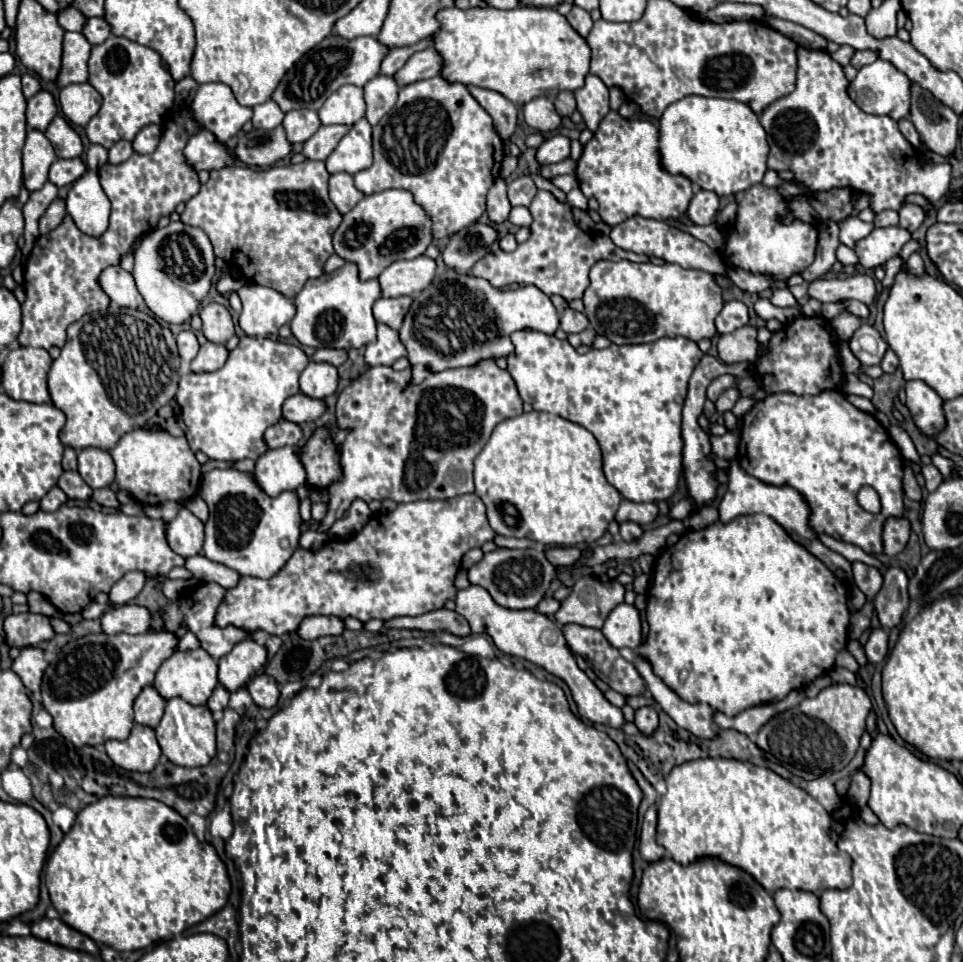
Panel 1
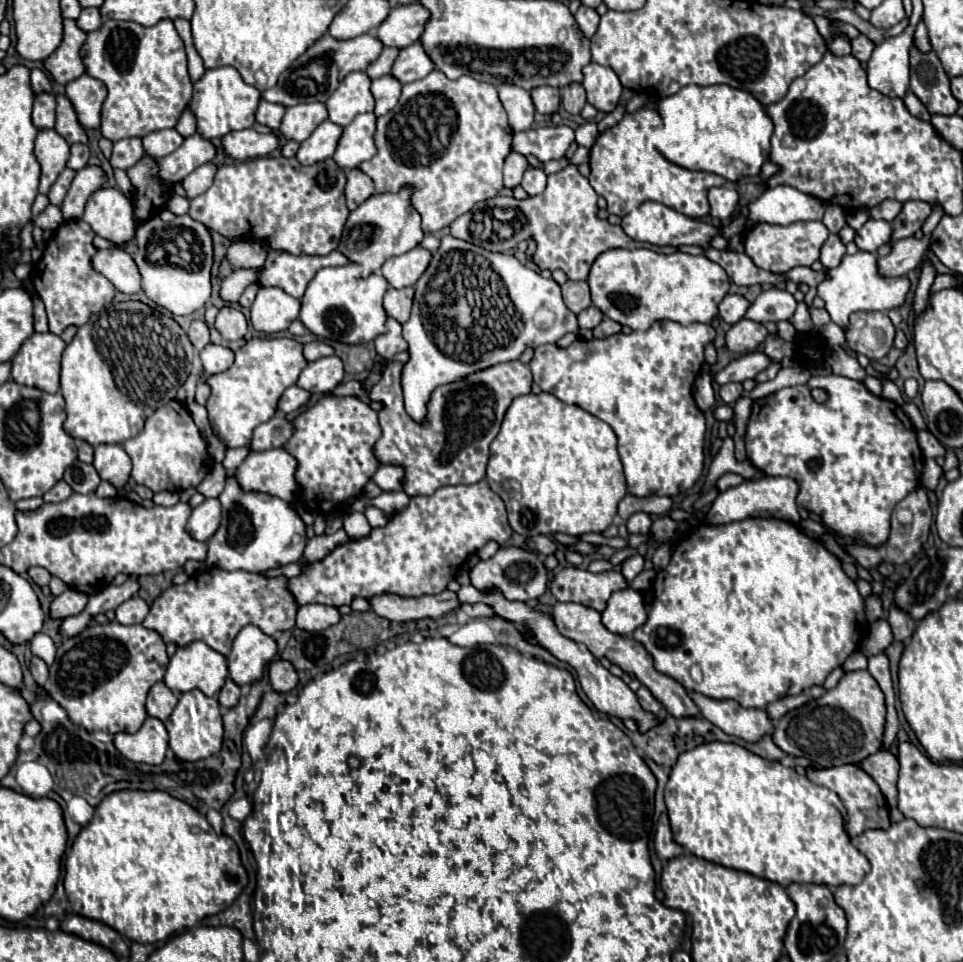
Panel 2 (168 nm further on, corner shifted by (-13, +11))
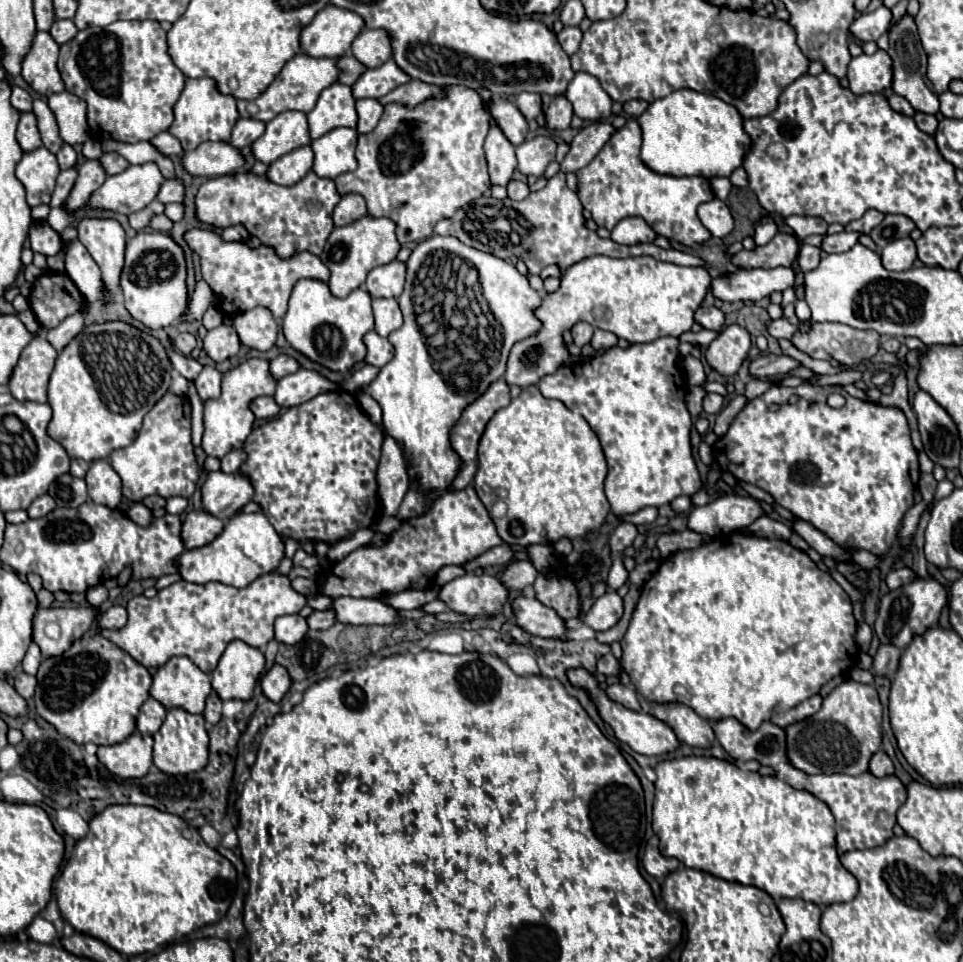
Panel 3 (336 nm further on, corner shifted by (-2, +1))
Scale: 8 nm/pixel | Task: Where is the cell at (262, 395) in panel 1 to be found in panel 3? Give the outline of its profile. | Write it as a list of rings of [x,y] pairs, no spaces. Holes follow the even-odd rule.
[[[250,359],[224,373],[222,395],[218,399],[204,403],[202,449],[206,451],[206,455],[222,459],[228,451],[242,447],[246,437],[252,433],[252,423],[254,423],[254,413],[250,411],[248,403],[258,395],[274,395],[274,383],[276,381],[270,379],[268,373],[268,361],[264,359]]]

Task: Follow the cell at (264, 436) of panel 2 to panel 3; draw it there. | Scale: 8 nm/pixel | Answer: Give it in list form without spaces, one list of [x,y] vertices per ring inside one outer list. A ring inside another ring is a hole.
[[[242,449],[230,451],[228,455],[224,455],[220,459],[220,471],[224,471],[224,473],[238,473],[238,469],[240,469],[244,459],[246,459],[246,453]]]

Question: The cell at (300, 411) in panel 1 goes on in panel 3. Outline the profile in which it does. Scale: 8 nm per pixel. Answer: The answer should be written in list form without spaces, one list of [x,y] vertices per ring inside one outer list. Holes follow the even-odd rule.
[[[256,397],[250,401],[250,409],[258,419],[272,419],[280,413],[280,407],[274,403],[274,397]]]

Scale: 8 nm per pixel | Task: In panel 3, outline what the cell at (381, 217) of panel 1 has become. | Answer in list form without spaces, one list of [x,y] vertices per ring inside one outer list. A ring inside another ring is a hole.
[[[362,217],[346,227],[336,227],[326,241],[326,247],[320,255],[322,263],[330,269],[328,287],[334,297],[346,297],[350,291],[358,289],[364,281],[368,271],[374,267],[386,265],[396,259],[400,243],[394,235],[394,223],[390,219],[374,219]]]

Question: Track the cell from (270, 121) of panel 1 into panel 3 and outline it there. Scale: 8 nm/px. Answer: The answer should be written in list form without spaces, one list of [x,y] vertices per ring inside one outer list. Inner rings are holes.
[[[238,119],[230,137],[230,145],[236,149],[252,145],[264,131],[264,123],[256,119]]]

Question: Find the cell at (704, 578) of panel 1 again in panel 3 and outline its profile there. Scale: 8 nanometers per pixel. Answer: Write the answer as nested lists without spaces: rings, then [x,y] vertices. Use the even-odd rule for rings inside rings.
[[[736,531],[726,537],[712,539],[696,549],[678,551],[662,561],[658,571],[642,585],[640,593],[642,595],[636,603],[628,631],[624,633],[620,643],[622,643],[622,669],[636,685],[638,695],[648,703],[684,703],[710,723],[726,717],[734,717],[746,729],[756,731],[774,713],[788,711],[790,707],[796,707],[804,699],[816,695],[824,683],[828,683],[836,675],[848,673],[856,663],[856,655],[858,655],[858,645],[854,641],[856,617],[848,593],[826,571],[820,571],[804,551],[792,547],[788,541],[782,539],[760,539]]]

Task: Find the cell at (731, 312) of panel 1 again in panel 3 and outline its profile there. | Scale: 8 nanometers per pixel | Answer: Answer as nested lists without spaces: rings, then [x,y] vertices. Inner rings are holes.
[[[700,307],[694,313],[694,321],[704,329],[720,331],[724,327],[724,313],[718,307]]]

